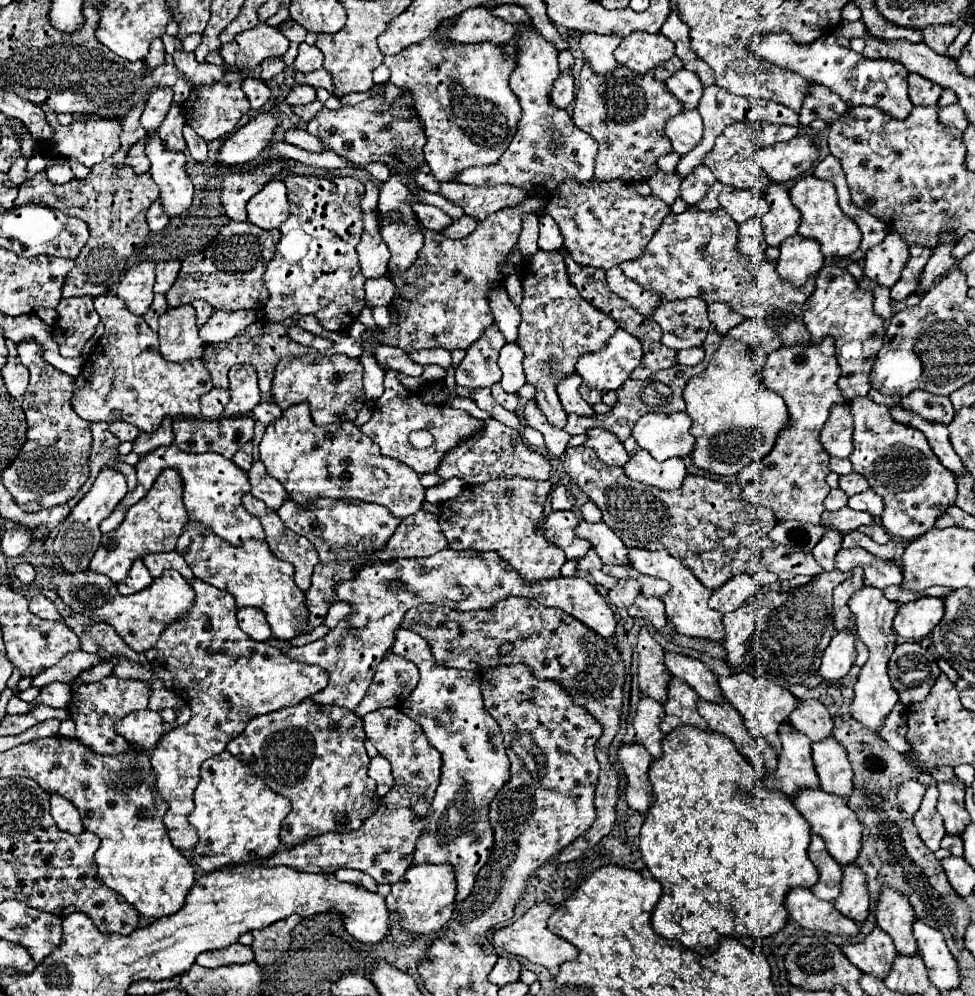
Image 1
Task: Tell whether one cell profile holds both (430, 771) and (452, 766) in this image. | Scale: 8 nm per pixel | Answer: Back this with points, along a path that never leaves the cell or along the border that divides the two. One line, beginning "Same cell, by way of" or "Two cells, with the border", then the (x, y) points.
Two cells, with the border (412, 720), (420, 725), (424, 736), (427, 736), (428, 742), (442, 757), (440, 783), (427, 813), (426, 825), (424, 826)

